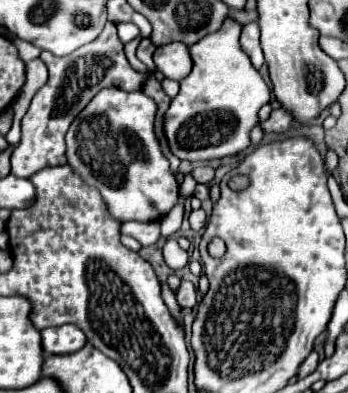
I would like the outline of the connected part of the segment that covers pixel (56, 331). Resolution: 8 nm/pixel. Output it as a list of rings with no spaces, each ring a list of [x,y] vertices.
[[[59,326],[59,328],[45,328],[43,336],[43,350],[47,354],[71,354],[85,346],[87,338],[77,326]]]

